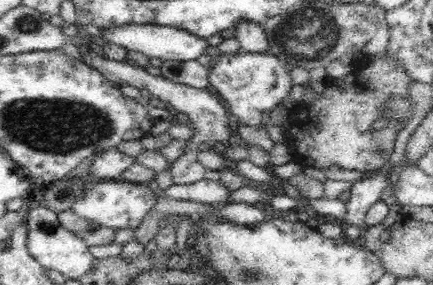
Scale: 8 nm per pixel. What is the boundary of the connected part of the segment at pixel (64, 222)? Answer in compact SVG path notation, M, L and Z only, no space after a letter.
M72 209L58 213L61 225L78 238L81 238L87 246L106 246L114 240L116 231L110 227L103 227L92 220L86 220L77 216Z

